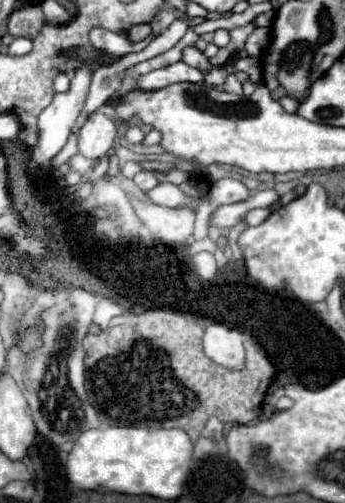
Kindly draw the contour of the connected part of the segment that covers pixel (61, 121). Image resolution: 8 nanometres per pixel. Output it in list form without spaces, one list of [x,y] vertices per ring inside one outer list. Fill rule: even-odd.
[[[82,66],[80,70],[76,70],[72,76],[72,82],[70,82],[70,92],[56,94],[52,104],[38,116],[38,144],[30,150],[28,170],[38,170],[42,164],[46,164],[50,158],[54,158],[66,146],[68,136],[72,132],[72,126],[84,108],[90,80],[92,80],[92,68],[90,66]]]

